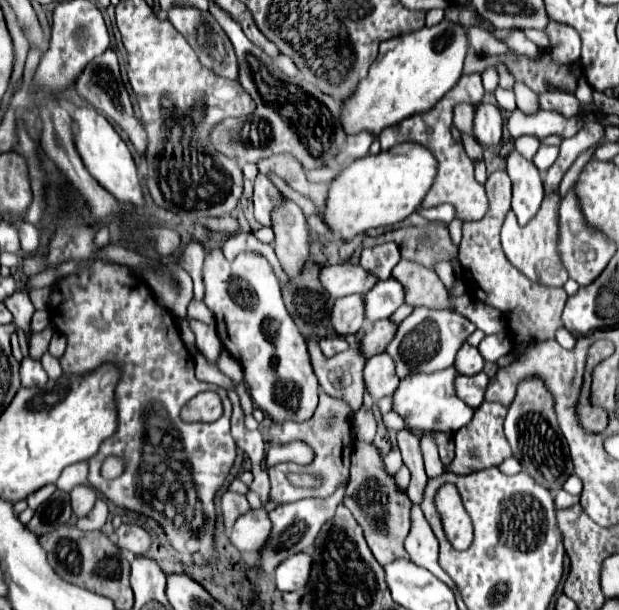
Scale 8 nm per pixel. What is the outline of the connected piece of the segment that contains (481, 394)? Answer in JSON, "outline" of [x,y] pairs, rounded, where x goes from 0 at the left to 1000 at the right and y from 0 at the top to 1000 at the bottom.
{"outline":[[[771,611],[764,618],[748,618],[742,615],[742,621],[735,621],[735,638],[738,648],[758,664],[758,667],[774,667],[784,657],[784,641],[790,631],[790,618],[784,611]]]}

